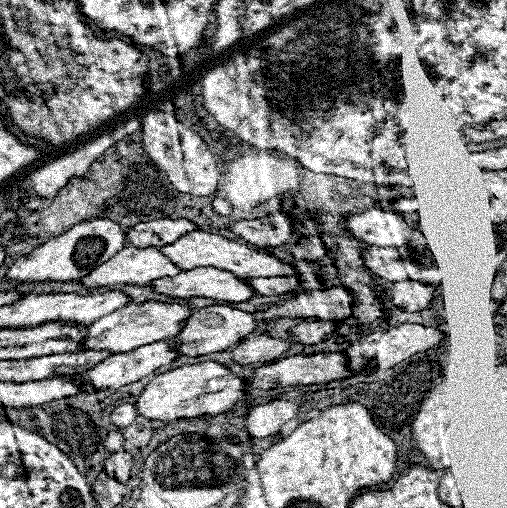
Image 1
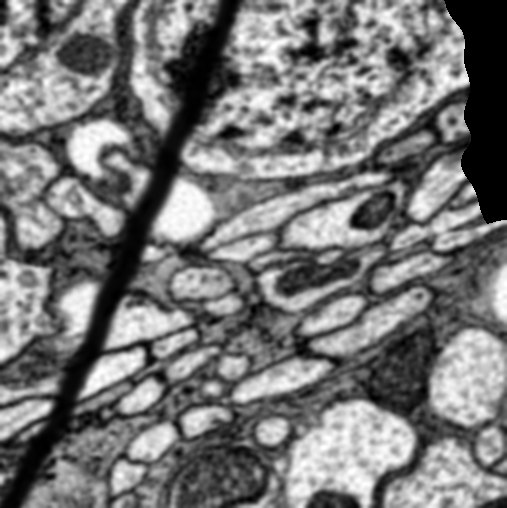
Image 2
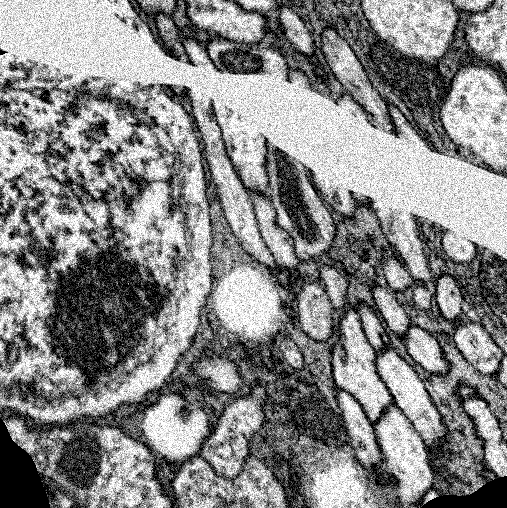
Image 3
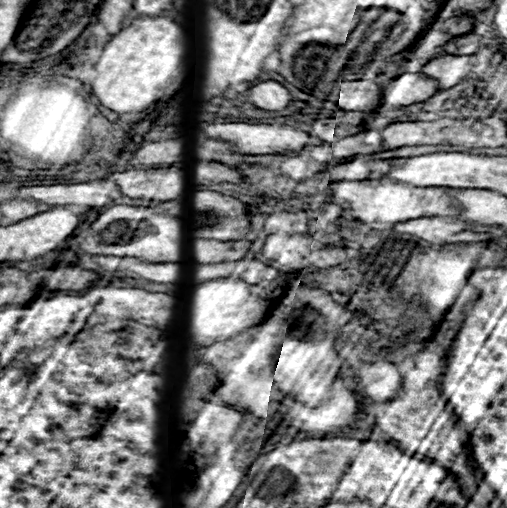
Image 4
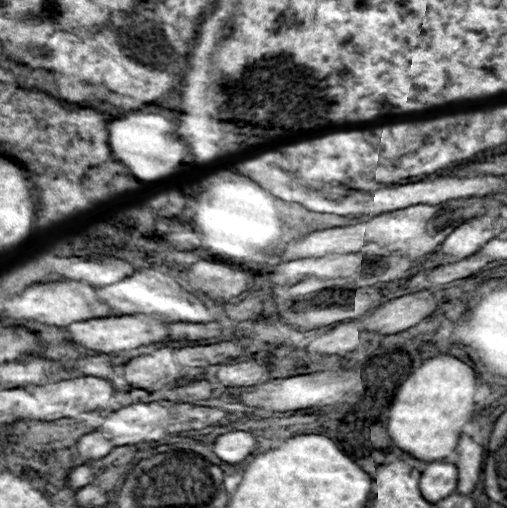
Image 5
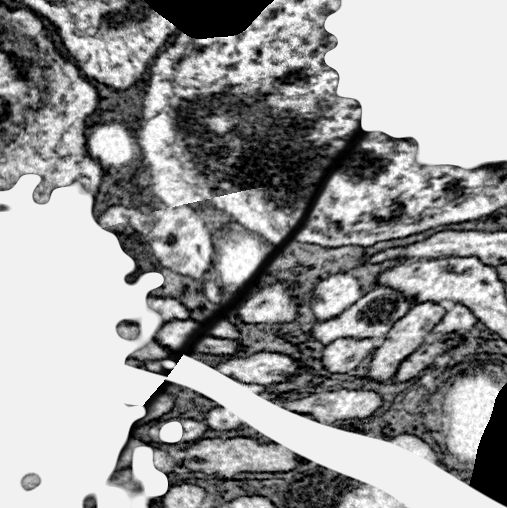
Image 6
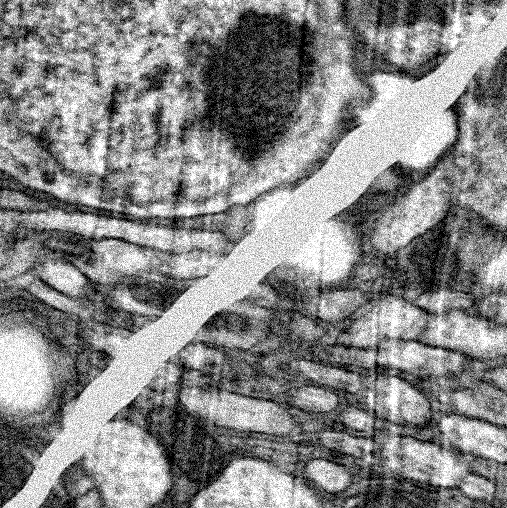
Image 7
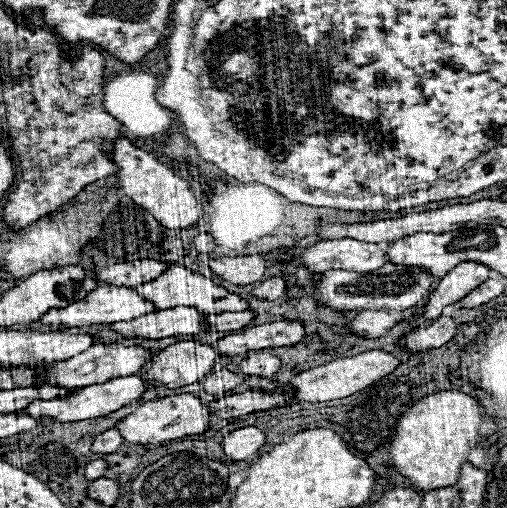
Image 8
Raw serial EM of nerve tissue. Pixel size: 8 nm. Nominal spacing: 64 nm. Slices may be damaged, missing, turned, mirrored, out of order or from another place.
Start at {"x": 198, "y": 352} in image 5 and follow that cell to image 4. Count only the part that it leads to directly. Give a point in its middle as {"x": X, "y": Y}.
{"x": 365, "y": 142}

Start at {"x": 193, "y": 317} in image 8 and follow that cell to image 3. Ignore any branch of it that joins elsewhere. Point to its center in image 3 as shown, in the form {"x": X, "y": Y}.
{"x": 408, "y": 391}

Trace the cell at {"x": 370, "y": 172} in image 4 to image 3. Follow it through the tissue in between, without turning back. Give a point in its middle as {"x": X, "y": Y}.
{"x": 375, "y": 334}

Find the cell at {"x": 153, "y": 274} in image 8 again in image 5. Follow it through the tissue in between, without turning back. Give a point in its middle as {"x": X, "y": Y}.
{"x": 77, "y": 269}

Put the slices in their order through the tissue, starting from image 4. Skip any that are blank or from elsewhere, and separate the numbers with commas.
4, 2, 3, 5, 7, 8, 1, 6

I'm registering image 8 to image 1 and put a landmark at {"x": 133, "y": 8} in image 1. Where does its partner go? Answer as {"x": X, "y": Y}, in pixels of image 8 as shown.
{"x": 97, "y": 11}

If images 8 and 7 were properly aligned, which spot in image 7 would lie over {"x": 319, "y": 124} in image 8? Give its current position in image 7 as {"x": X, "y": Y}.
{"x": 214, "y": 129}

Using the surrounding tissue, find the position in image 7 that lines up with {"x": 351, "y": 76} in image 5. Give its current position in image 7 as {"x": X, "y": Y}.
{"x": 187, "y": 47}

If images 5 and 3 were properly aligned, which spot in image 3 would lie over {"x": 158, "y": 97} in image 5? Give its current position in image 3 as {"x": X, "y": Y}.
{"x": 123, "y": 436}

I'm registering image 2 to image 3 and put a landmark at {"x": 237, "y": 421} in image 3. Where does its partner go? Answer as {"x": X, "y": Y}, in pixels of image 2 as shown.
{"x": 110, "y": 215}

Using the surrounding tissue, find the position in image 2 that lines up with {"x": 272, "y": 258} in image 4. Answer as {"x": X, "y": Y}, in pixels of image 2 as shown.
{"x": 208, "y": 275}

